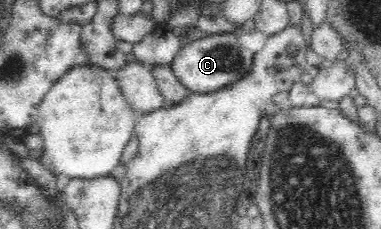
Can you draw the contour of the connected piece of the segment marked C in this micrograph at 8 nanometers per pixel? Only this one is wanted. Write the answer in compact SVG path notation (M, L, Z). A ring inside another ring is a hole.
M225 32L206 36L181 46L171 68L183 87L194 94L205 94L220 91L240 81L242 77L248 77L252 73L252 65L254 65L254 53L246 49L236 35Z

